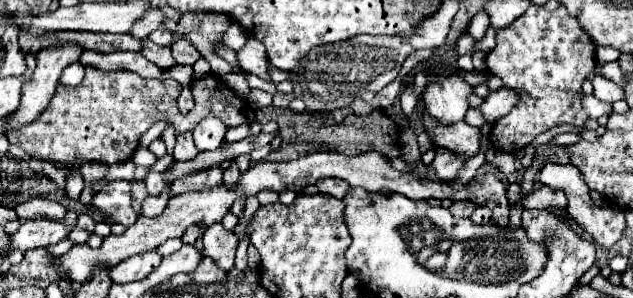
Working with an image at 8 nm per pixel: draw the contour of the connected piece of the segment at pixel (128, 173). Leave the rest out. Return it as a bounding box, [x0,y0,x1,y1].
[95,161,135,192]

